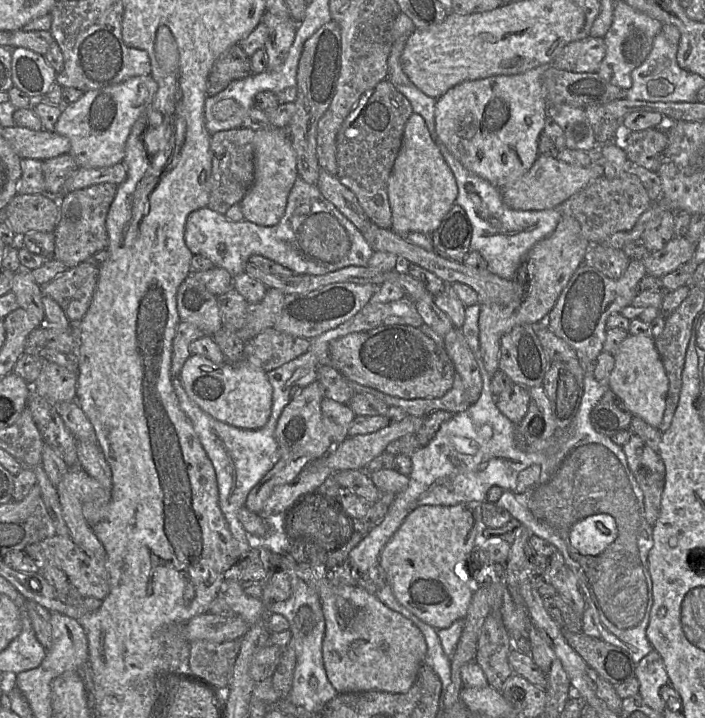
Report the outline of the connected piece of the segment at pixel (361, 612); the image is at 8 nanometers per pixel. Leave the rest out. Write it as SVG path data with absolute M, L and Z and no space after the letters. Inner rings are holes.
M289 552L284 555L273 553L271 565L272 572L270 574L291 568L291 572L303 579L318 593L326 626L322 645L323 662L328 680L338 694L366 691L402 694L409 691L416 680L420 667L426 662L427 654L425 638L411 620L390 609L375 595L358 584L336 586L325 569L296 566L289 557Z

